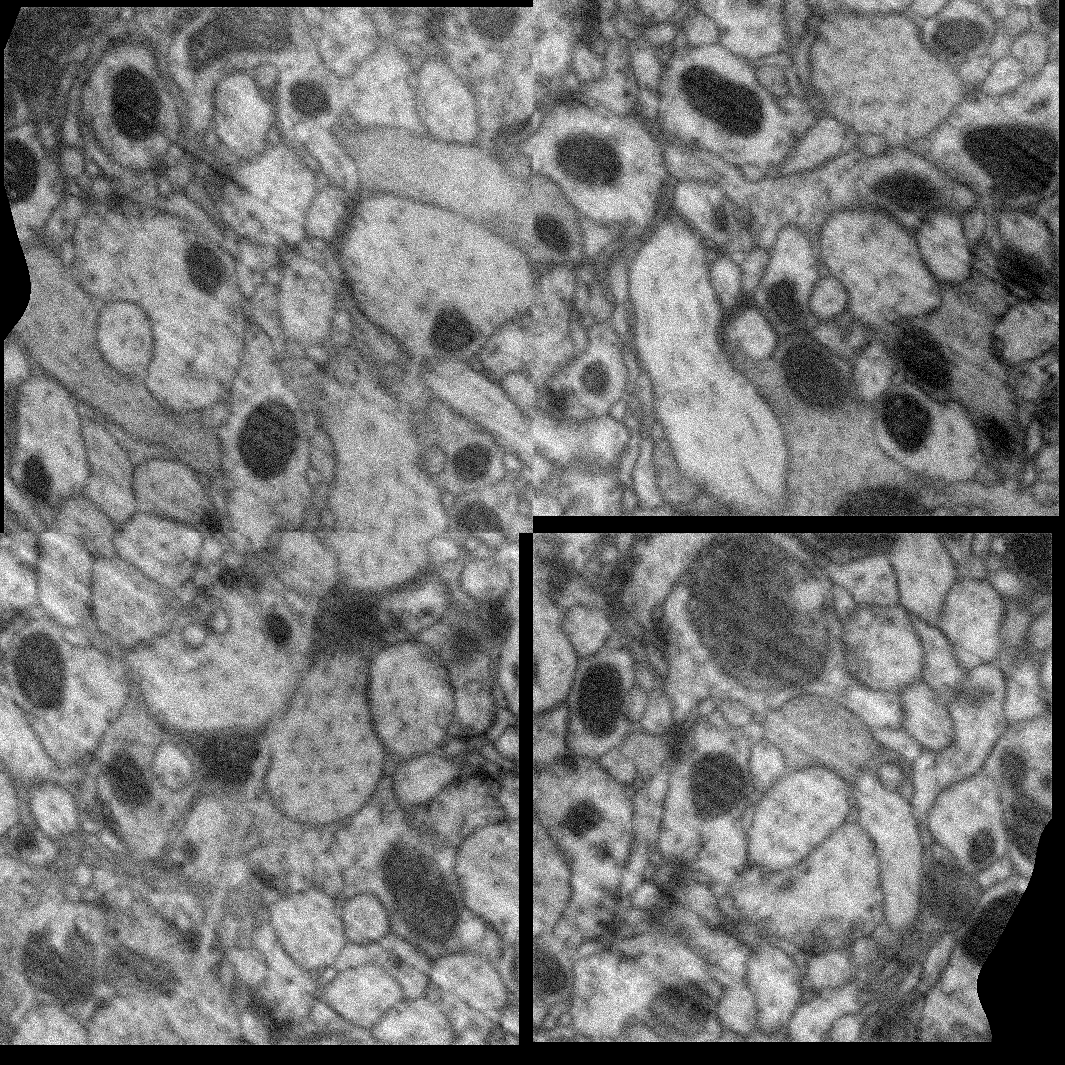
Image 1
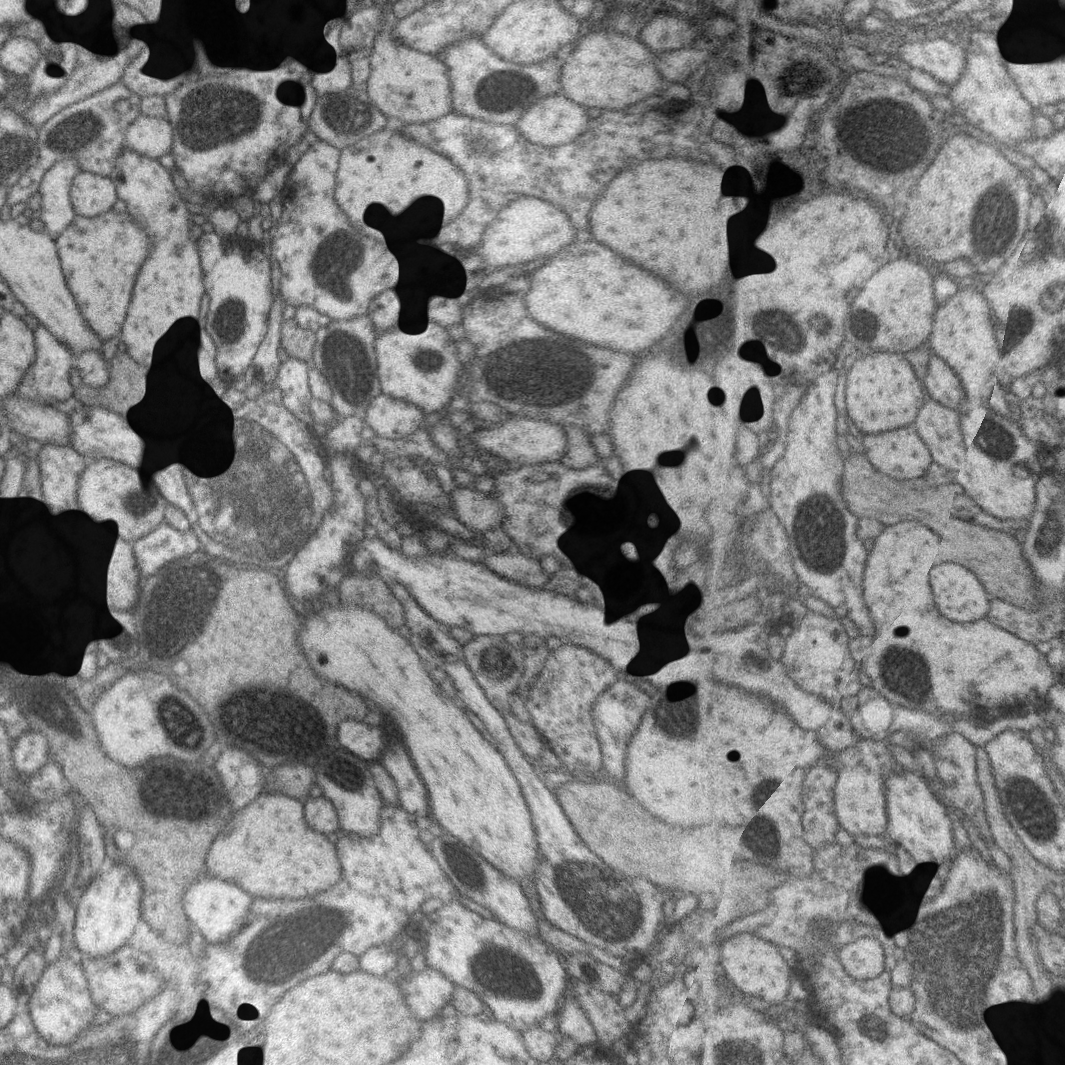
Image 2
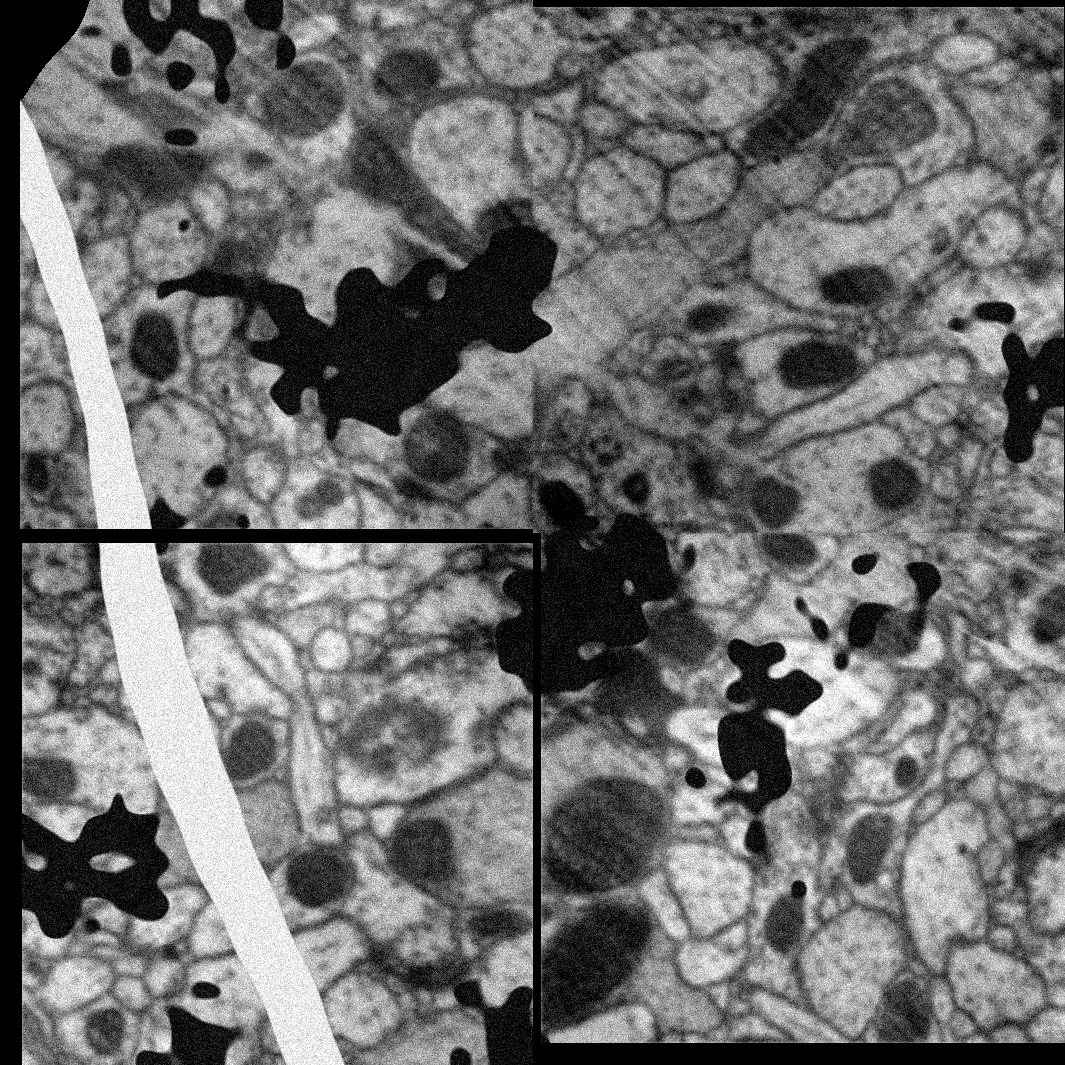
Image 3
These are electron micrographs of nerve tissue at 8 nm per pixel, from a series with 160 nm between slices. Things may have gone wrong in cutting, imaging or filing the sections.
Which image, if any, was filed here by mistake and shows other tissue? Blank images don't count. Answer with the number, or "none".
none

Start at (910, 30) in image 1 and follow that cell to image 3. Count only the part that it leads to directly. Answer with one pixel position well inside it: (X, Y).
(846, 972)

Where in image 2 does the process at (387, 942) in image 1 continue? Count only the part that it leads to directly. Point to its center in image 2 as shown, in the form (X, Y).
(493, 91)

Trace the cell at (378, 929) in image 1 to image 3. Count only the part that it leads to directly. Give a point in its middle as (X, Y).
(211, 324)

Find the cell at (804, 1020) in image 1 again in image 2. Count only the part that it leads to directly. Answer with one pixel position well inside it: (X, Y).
(57, 213)

